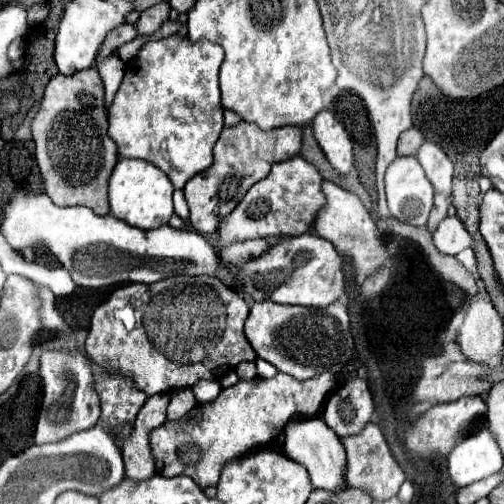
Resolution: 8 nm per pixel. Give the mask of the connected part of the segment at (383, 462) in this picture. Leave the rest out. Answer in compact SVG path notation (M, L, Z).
M371 422L363 430L363 434L343 438L343 446L347 450L347 484L349 486L359 486L363 490L371 490L371 496L375 500L387 500L399 492L401 484L405 482L405 474L401 470L401 466L397 464L391 448L387 444L387 438L377 422Z

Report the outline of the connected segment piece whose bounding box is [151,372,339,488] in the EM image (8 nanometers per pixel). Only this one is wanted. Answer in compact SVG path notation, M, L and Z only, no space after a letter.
M279 372L273 378L255 376L251 380L239 380L239 384L231 388L223 388L213 402L199 404L187 416L169 420L151 432L157 472L163 476L189 476L201 488L217 486L225 464L265 448L283 432L289 420L315 416L327 394L337 386L337 380L339 376L331 372L309 380L297 380Z

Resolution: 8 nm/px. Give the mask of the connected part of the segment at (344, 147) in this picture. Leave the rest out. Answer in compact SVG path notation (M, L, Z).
M323 110L313 120L313 132L331 166L341 174L349 174L353 168L353 142L343 124Z

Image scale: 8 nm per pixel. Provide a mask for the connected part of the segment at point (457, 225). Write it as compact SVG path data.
M447 216L433 232L433 242L439 252L457 256L461 250L473 246L473 238L457 216Z

